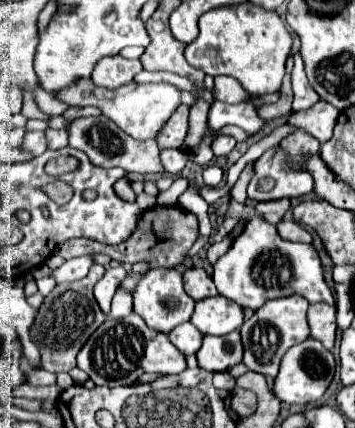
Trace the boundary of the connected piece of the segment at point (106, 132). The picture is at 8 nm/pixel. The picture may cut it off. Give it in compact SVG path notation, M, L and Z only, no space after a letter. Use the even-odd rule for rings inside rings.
M106 116L74 120L70 122L68 134L70 134L70 146L76 150L82 150L90 158L90 162L100 168L122 168L126 174L128 172L136 172L136 174L162 174L164 172L162 162L160 162L160 148L154 140L144 140L144 142L134 140Z

